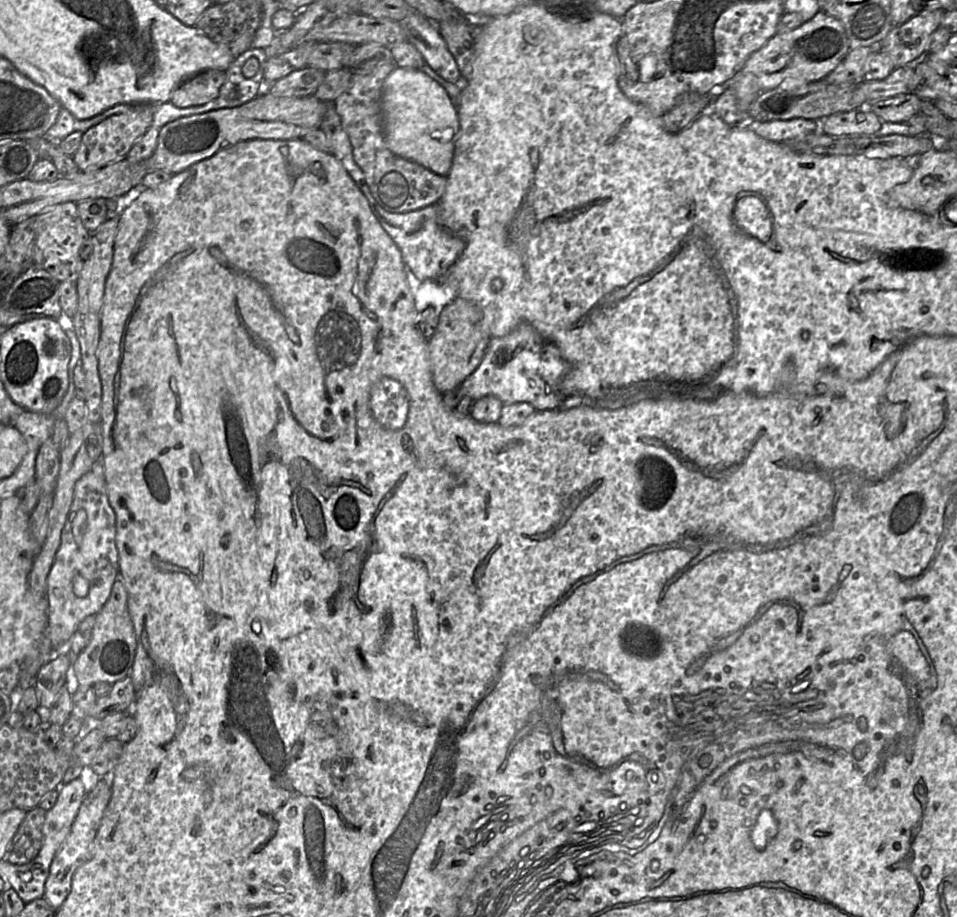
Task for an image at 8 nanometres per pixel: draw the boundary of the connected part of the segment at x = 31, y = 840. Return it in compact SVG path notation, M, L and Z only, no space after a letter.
M38 806L27 811L7 847L4 860L11 864L23 865L38 855L43 843L42 825L46 812Z

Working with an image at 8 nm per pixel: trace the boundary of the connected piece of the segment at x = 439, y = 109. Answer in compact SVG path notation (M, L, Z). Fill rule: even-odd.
M396 67L384 80L381 107L387 148L402 158L447 177L460 124L455 103L446 90L420 69Z

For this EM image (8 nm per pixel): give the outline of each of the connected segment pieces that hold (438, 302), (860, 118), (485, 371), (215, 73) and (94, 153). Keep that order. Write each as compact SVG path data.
M409 274L408 281L418 312L431 306L442 310L457 298L457 279L455 277L450 277L439 283L437 280L419 281Z
M868 107L833 114L820 122L820 130L828 136L877 135L882 120Z
M521 323L509 334L492 338L488 344L481 363L475 371L465 379L460 388L463 393L476 401L484 396L494 396L503 404L526 402L536 411L560 409L565 397L560 391L561 381L568 371L568 365L558 349L542 338L528 323Z
M210 69L200 72L178 86L170 102L179 108L199 106L215 99L226 79L225 71Z
M157 103L132 104L135 106L131 111L112 115L84 132L80 146L72 156L79 170L96 170L125 158L135 142L139 140L151 126L154 104Z

